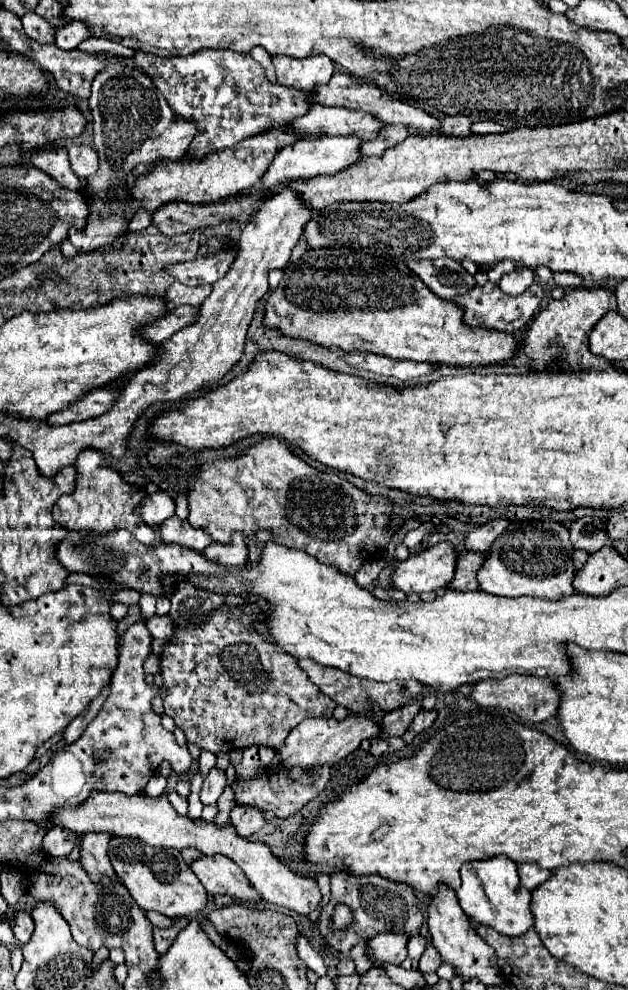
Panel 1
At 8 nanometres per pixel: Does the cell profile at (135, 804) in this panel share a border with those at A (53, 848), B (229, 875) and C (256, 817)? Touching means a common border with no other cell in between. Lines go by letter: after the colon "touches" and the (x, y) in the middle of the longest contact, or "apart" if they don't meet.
A: touches (64, 828)
B: touches (240, 868)
C: touches (237, 832)

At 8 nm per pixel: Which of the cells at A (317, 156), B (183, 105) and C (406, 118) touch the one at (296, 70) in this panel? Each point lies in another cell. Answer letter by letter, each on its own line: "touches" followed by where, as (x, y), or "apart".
A: apart
B: touches (293, 86)
C: touches (323, 84)

